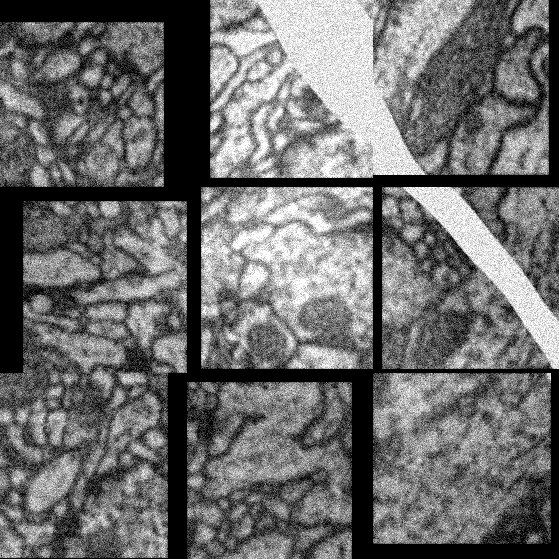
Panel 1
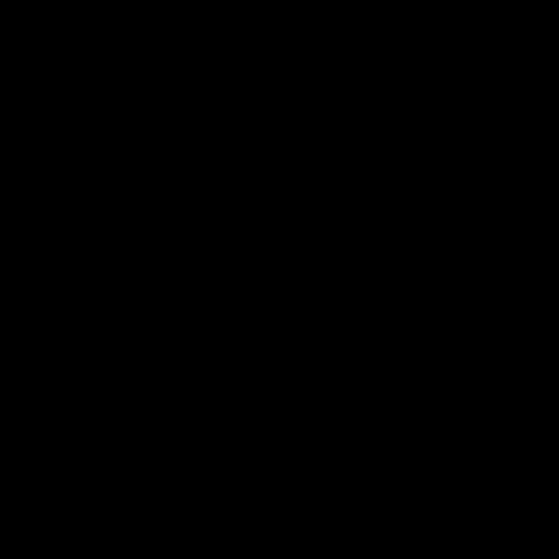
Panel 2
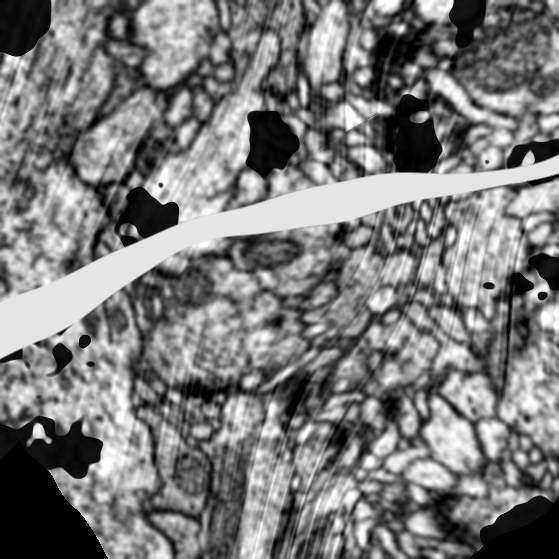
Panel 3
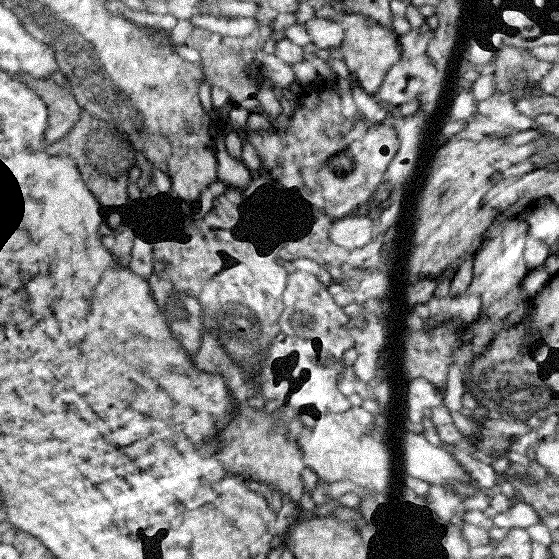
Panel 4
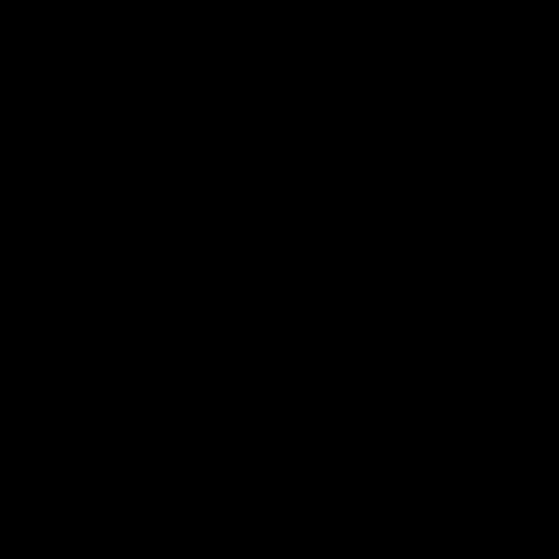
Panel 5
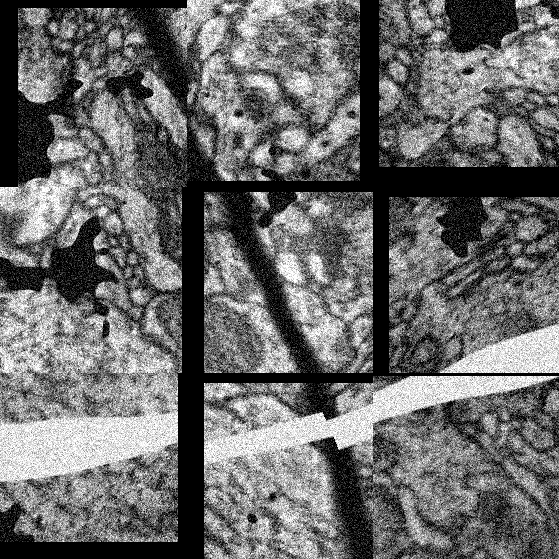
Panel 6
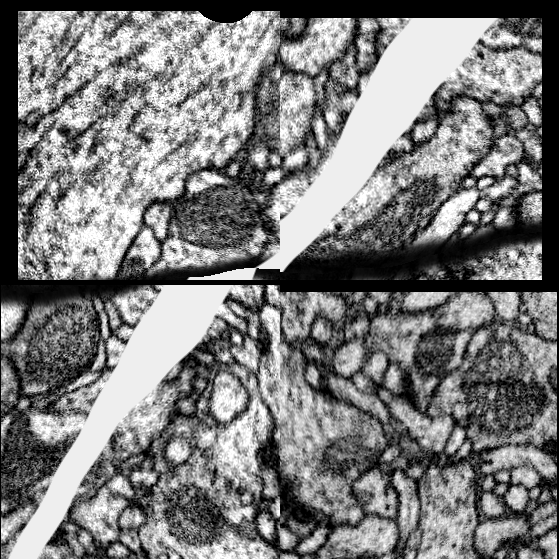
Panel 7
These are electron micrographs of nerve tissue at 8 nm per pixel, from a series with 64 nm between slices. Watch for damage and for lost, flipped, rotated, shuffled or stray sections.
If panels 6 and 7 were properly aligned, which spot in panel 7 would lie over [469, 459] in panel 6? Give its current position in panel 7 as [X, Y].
[119, 448]

